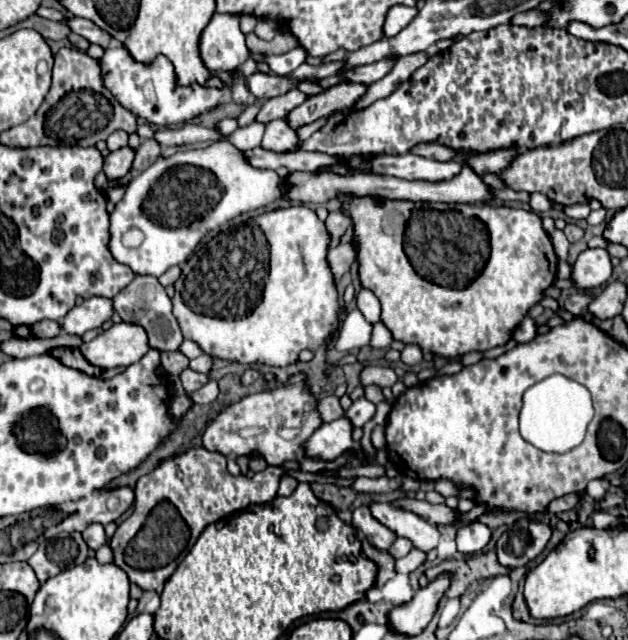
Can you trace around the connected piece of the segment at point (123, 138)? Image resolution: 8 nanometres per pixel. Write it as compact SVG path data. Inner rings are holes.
M116 131L116 133L112 133L112 135L106 139L106 143L108 143L108 149L110 149L110 151L122 149L122 147L128 145L128 133L124 133L124 131Z

